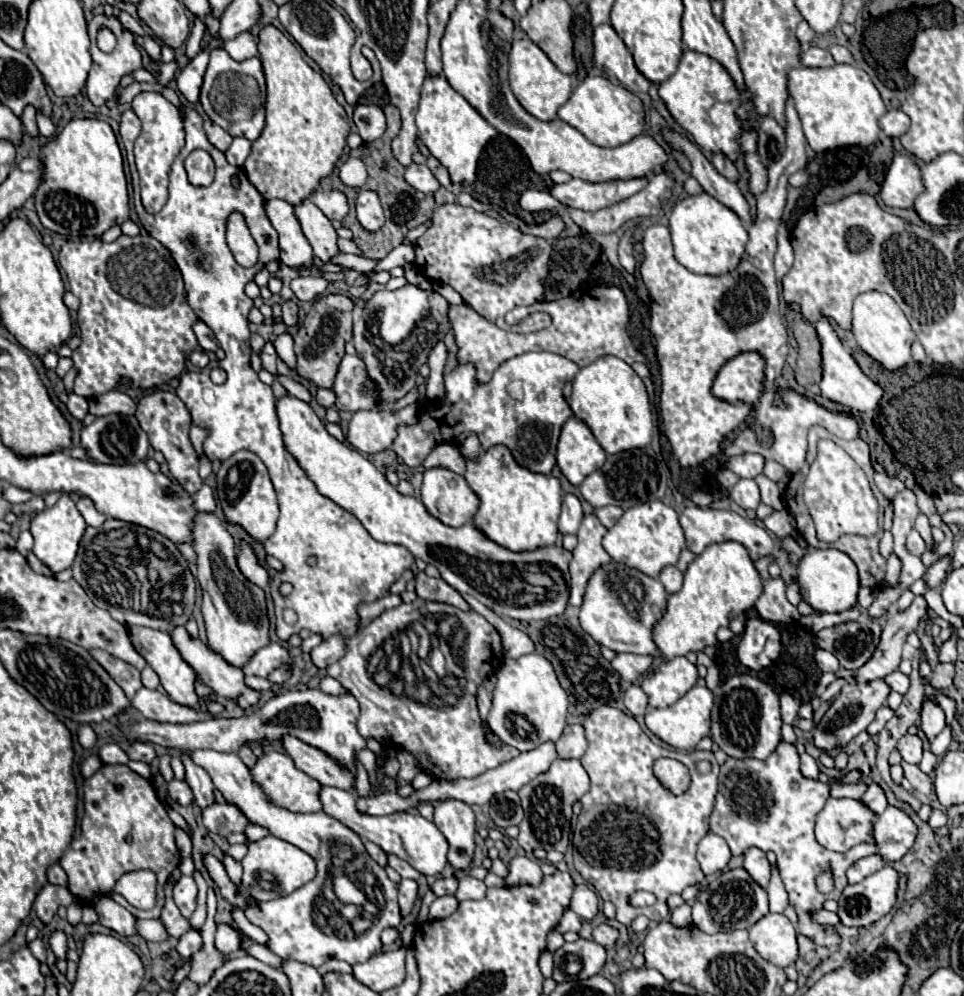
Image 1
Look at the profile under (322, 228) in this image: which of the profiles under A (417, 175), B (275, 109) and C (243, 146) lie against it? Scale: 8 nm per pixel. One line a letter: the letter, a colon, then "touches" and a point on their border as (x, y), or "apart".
A: apart
B: touches (301, 202)
C: apart

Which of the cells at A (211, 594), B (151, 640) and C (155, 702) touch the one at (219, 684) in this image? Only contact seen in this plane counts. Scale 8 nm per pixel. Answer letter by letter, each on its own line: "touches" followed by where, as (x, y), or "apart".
A: touches (222, 657)
B: touches (182, 657)
C: apart

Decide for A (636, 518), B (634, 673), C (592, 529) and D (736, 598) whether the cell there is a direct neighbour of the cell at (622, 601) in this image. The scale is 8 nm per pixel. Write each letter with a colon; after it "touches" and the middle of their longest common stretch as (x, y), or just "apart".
A: touches (634, 569)
B: touches (637, 653)
C: touches (590, 577)
D: touches (656, 624)

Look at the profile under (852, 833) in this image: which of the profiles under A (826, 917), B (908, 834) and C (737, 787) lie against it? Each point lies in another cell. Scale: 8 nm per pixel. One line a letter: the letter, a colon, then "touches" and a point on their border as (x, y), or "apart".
A: apart
B: touches (873, 834)
C: touches (833, 849)

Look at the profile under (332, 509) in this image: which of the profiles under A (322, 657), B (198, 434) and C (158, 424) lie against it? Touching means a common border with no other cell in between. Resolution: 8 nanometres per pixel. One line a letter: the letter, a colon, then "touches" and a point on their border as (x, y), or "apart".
A: touches (337, 633)
B: touches (206, 438)
C: touches (185, 404)

